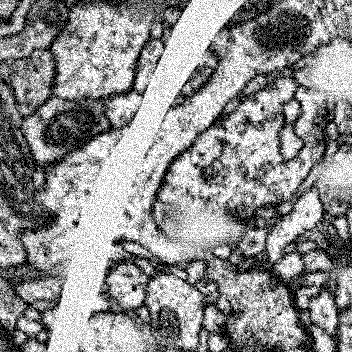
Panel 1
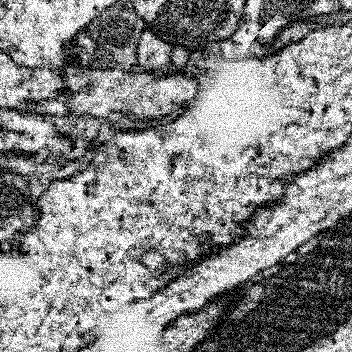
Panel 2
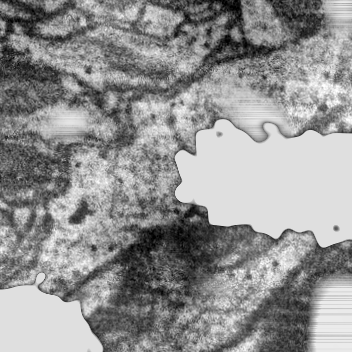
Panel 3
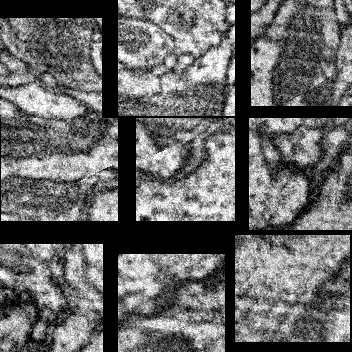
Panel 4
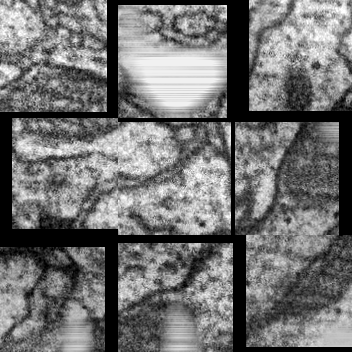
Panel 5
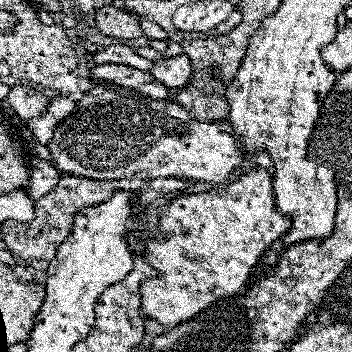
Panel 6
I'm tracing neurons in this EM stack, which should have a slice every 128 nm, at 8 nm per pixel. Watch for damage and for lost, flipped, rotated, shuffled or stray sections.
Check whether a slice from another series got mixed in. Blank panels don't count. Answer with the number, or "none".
1

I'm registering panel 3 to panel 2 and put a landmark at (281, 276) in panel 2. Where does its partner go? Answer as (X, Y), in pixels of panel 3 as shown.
(282, 263)

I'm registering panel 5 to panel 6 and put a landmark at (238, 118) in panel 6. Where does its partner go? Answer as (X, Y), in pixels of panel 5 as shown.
(225, 129)

